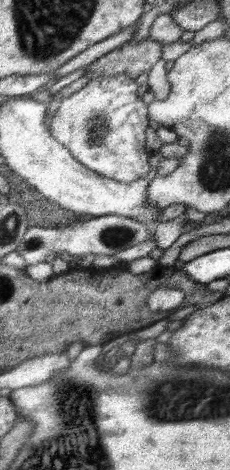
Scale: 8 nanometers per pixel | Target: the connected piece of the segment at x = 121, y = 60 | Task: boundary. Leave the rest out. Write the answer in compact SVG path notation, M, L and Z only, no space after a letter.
M152 39L120 45L91 62L84 75L94 80L99 76L116 76L122 73L136 79L144 72L149 74L154 64L161 59L162 46L160 41Z

